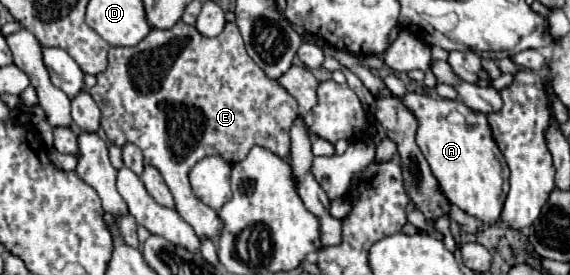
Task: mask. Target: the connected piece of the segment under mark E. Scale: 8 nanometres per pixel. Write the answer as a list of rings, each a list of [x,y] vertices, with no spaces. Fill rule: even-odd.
[[[180,20],[180,24],[170,30],[150,30],[150,34],[136,46],[110,48],[108,62],[108,68],[96,74],[96,86],[90,88],[90,94],[102,112],[100,124],[104,124],[108,140],[116,146],[128,142],[136,144],[144,152],[144,164],[160,170],[174,196],[176,212],[194,228],[196,236],[212,238],[216,242],[222,222],[218,220],[216,210],[192,196],[188,182],[192,166],[206,156],[220,156],[228,164],[242,162],[254,144],[270,150],[278,158],[286,158],[290,152],[288,130],[294,116],[300,114],[298,102],[284,86],[266,78],[250,56],[246,56],[242,36],[234,22],[226,22],[220,36],[208,38]]]

